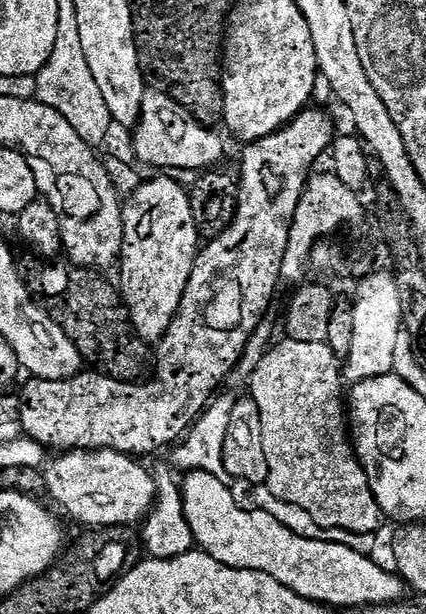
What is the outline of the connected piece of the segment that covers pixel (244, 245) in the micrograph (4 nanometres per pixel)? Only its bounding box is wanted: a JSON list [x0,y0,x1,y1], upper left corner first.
[17,107,337,455]

